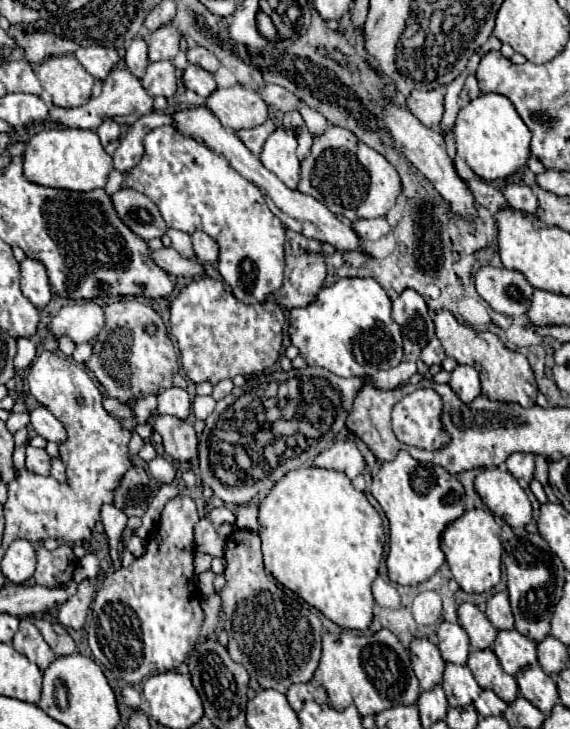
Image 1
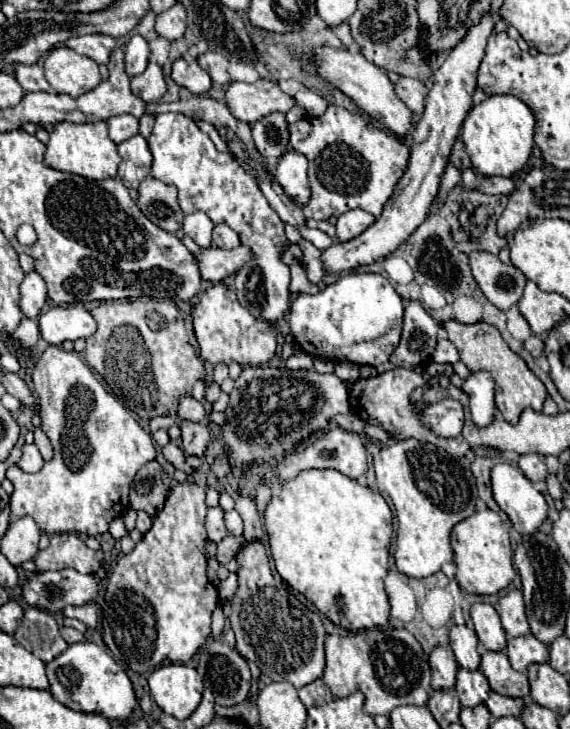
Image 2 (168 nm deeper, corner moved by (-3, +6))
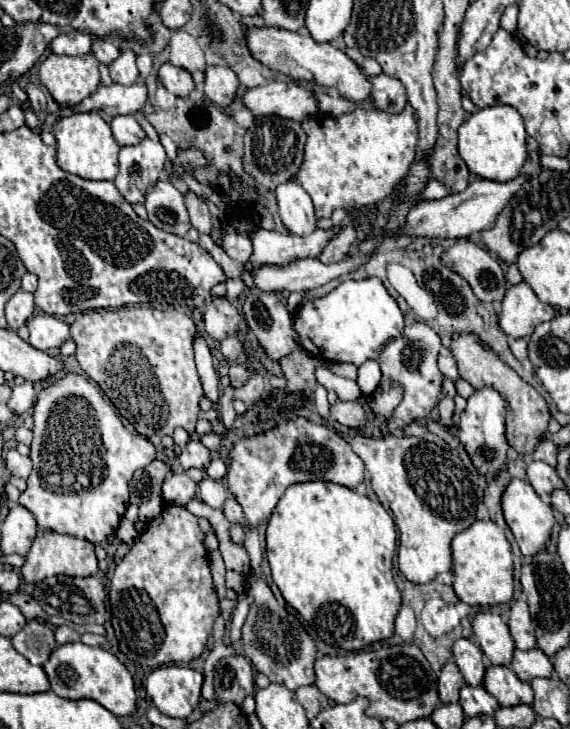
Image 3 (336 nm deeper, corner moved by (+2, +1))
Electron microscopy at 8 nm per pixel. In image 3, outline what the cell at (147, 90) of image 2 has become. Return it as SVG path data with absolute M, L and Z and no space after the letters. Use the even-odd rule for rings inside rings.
M136 81L130 87L114 83L110 87L98 87L98 91L92 93L92 97L86 97L80 105L72 109L76 111L102 109L108 115L116 117L116 115L128 115L128 113L140 111L146 99L148 99L148 89L142 81Z

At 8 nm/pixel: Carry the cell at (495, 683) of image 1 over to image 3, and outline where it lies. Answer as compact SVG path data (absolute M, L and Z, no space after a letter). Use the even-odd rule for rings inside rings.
M490 665L484 675L484 689L498 699L500 705L532 703L532 687L516 677L506 665Z

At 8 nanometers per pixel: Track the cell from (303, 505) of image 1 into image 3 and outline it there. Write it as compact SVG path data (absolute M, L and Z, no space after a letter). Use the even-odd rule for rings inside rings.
M304 481L304 483L294 483L286 489L286 493L282 495L282 499L278 501L276 509L272 511L270 519L268 519L268 527L266 527L266 555L268 555L268 563L272 569L272 579L278 585L282 597L310 623L310 627L328 643L328 645L336 645L342 647L346 651L354 651L354 649L362 649L374 641L380 639L388 639L394 633L394 617L400 609L400 591L394 583L394 573L392 573L392 559L394 559L394 551L396 551L396 527L392 517L388 515L388 511L380 505L380 501L374 501L366 495L358 495L356 491L342 487L338 483L330 483L330 481Z

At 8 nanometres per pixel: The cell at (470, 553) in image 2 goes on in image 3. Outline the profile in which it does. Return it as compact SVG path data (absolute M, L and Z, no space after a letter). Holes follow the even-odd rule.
M490 519L474 521L468 529L460 531L452 539L452 563L454 563L454 591L460 601L468 605L500 605L508 603L514 593L512 553L504 531Z

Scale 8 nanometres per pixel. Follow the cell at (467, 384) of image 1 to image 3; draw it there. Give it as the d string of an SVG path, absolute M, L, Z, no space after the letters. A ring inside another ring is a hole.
M484 387L484 389L474 391L474 395L468 397L468 405L460 417L458 439L464 445L466 453L470 455L472 463L486 477L496 475L506 465L508 443L504 437L504 415L506 415L506 401L500 397L500 393L496 389Z

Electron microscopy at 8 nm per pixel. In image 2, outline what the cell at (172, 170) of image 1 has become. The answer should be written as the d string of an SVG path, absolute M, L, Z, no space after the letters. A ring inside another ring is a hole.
M159 114L155 118L155 126L151 136L147 138L151 152L153 152L153 168L151 168L151 176L167 182L167 184L175 184L179 190L179 206L183 208L185 214L203 210L215 224L227 224L229 228L233 228L239 236L241 236L241 244L253 248L255 258L251 262L247 262L237 274L235 274L235 290L237 290L237 298L239 304L243 308L247 308L255 318L261 318L269 324L277 324L285 312L289 310L289 266L281 260L281 250L287 246L287 238L285 238L285 224L283 220L277 216L277 212L269 206L267 198L263 196L263 192L259 190L255 178L251 174L247 174L231 154L223 154L215 148L215 144L211 142L211 138L199 130L199 126L183 116L183 114Z

